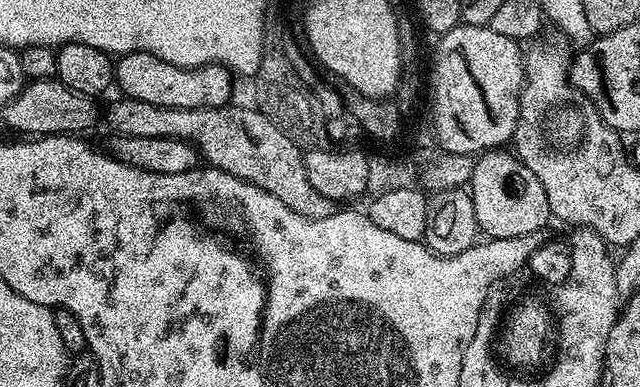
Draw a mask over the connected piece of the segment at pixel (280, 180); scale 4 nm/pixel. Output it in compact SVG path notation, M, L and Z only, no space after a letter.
M126 96L118 100L120 102L113 103L105 110L105 122L115 129L116 135L180 138L195 147L204 163L260 186L265 192L277 196L281 204L309 220L325 220L325 216L335 213L336 203L321 196L321 192L309 184L303 163L304 151L257 108L228 104L186 110L145 104L143 100L133 100Z

